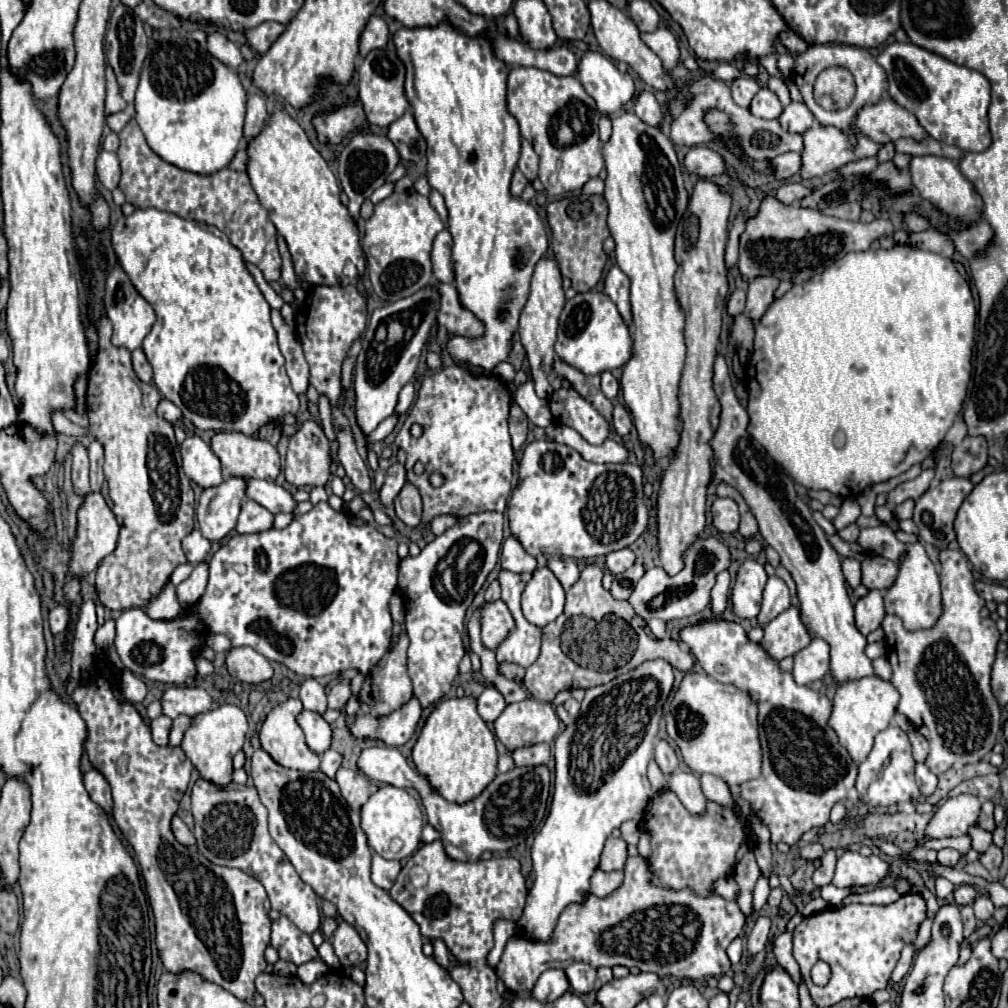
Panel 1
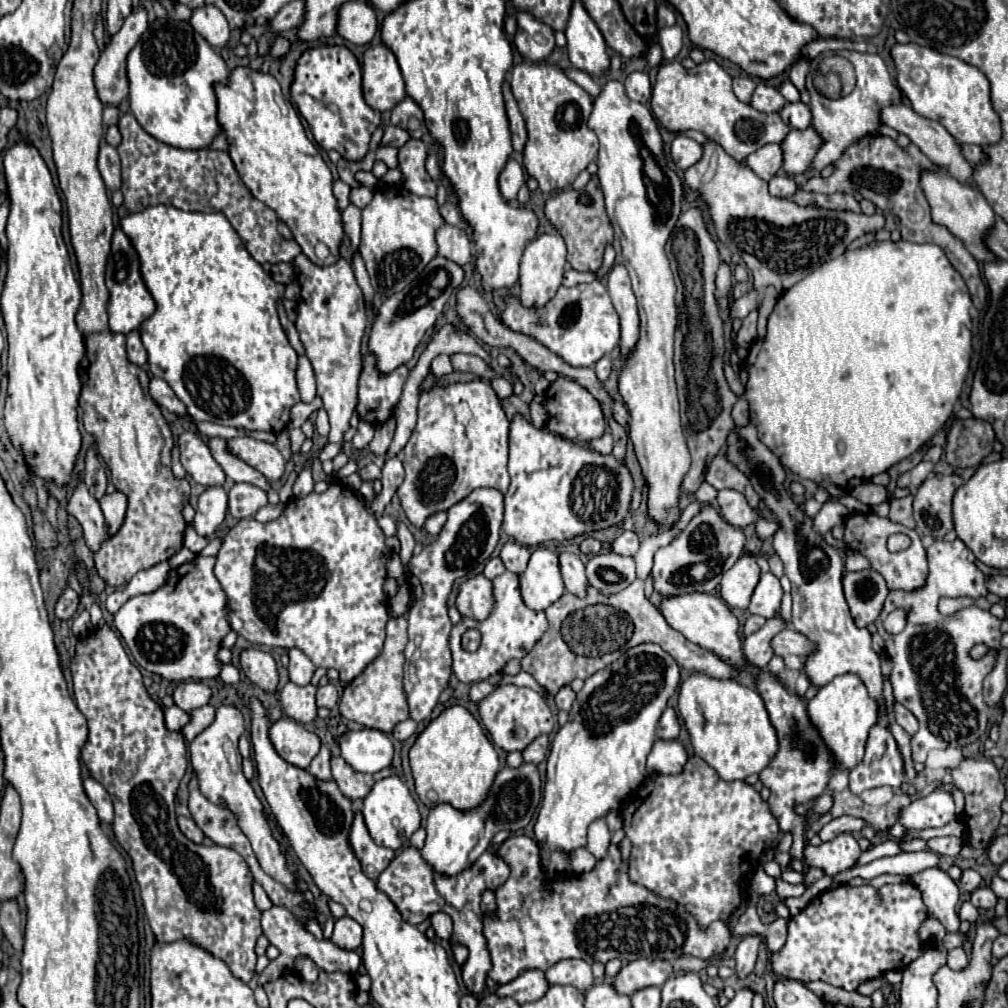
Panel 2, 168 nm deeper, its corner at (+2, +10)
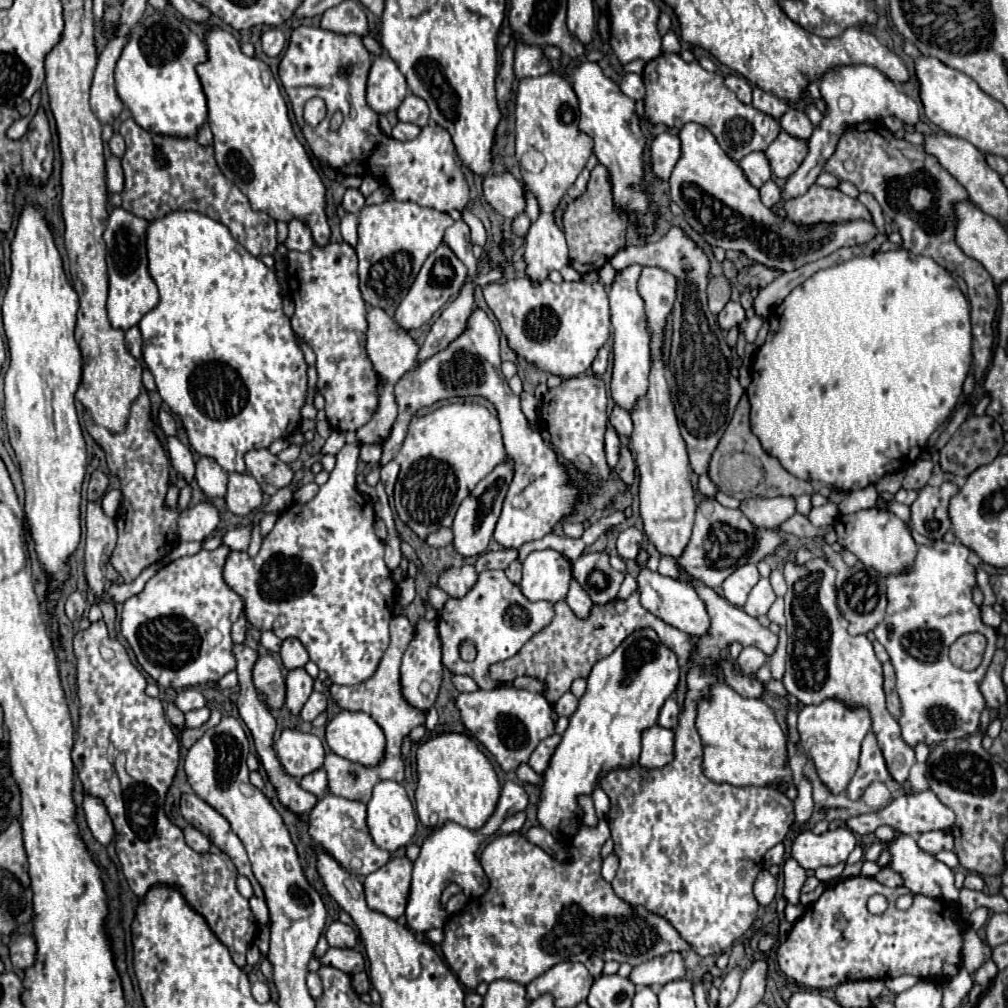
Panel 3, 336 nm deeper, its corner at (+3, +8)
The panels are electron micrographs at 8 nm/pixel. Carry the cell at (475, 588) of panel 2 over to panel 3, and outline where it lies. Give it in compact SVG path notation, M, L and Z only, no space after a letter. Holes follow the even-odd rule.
M463 565L461 569L449 569L441 579L439 587L455 599L465 597L477 583L477 571L475 565Z

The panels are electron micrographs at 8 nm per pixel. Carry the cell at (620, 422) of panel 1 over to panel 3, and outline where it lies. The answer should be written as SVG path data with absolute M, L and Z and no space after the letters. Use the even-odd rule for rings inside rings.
M615 407L615 409L611 411L611 415L609 415L609 421L611 421L611 425L615 427L615 431L619 433L619 437L627 439L627 437L631 435L633 423L631 423L629 411L625 411L625 409L621 409L621 407Z

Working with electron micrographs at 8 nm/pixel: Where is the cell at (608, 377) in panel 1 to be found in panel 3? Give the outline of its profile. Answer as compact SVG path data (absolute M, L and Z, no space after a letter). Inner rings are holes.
M603 347L603 349L599 351L599 355L597 355L597 359L593 361L591 371L593 371L595 375L603 375L605 369L607 369L607 359L609 359L609 351L607 351L607 347Z

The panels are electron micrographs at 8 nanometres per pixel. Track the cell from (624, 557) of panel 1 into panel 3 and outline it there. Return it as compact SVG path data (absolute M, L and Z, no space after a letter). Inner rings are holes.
M629 527L625 531L621 531L621 535L617 537L617 551L621 559L635 559L639 549L641 549L641 541L643 541L643 533L637 531L635 527Z

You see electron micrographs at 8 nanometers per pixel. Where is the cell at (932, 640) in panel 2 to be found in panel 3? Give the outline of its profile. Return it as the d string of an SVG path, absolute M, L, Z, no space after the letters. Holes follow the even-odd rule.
M935 541L931 545L919 547L917 559L913 569L907 575L897 575L897 577L887 577L887 613L885 619L875 627L875 637L877 641L887 649L889 659L895 667L897 675L897 693L901 699L903 715L899 719L903 739L905 743L915 749L919 743L925 745L937 745L947 739L963 739L973 733L977 733L979 723L981 723L981 711L985 709L983 695L979 691L979 683L993 659L995 653L995 641L997 641L997 631L989 625L983 623L981 619L981 609L973 603L973 589L977 587L977 569L975 565L981 563L980 558L963 543L953 541ZM965 633L983 633L987 637L987 649L983 655L983 663L975 671L965 671L959 669L951 663L949 659L949 647Z

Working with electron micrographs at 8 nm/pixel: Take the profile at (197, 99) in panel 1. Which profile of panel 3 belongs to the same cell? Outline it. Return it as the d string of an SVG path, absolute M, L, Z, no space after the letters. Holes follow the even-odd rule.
M153 13L133 29L117 67L115 85L137 125L149 133L195 137L207 121L207 101L195 67L207 61L205 43L173 13Z

